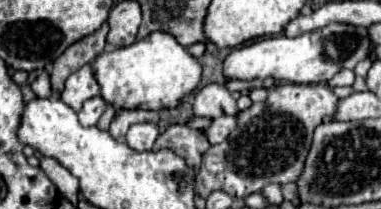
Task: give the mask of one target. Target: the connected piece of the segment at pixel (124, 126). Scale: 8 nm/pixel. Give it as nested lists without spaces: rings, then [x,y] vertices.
[[[119,108],[119,110],[115,110],[115,116],[111,120],[109,134],[113,134],[113,138],[123,140],[125,132],[129,130],[129,126],[137,124],[137,122],[157,124],[159,122],[159,114],[151,112],[151,110],[125,110],[125,108]]]

